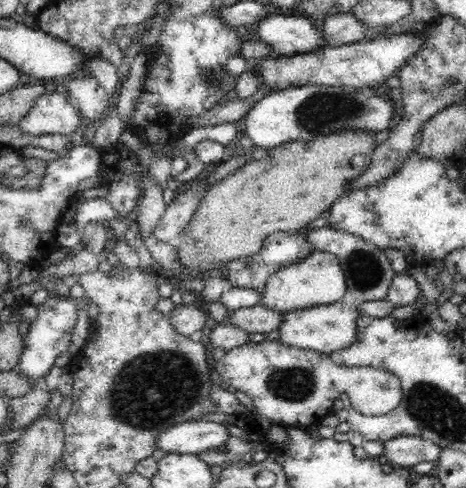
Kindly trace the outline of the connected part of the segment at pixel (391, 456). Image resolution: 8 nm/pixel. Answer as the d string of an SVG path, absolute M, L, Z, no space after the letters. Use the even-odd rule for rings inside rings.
M401 436L383 442L384 455L396 467L413 467L419 462L435 462L440 458L442 447L418 436Z

